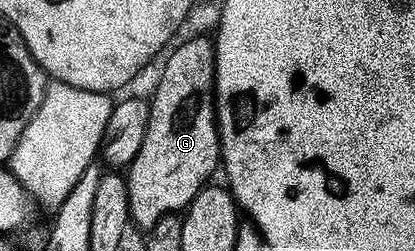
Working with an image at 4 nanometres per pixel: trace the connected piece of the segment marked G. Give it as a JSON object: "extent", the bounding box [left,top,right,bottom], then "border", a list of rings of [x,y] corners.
{"extent":[125,35,221,228],"border":[[[199,35],[193,40],[187,41],[185,45],[181,45],[179,49],[175,49],[175,53],[168,58],[167,65],[164,66],[163,77],[160,78],[158,87],[149,99],[149,120],[147,121],[147,129],[143,133],[143,145],[139,145],[139,153],[135,156],[132,163],[129,164],[127,174],[125,175],[125,188],[129,198],[129,218],[131,223],[137,228],[153,228],[165,215],[184,212],[190,201],[200,193],[201,188],[212,180],[209,178],[216,171],[218,174],[221,161],[221,142],[217,136],[217,117],[213,105],[213,97],[213,39],[205,35]]]}

